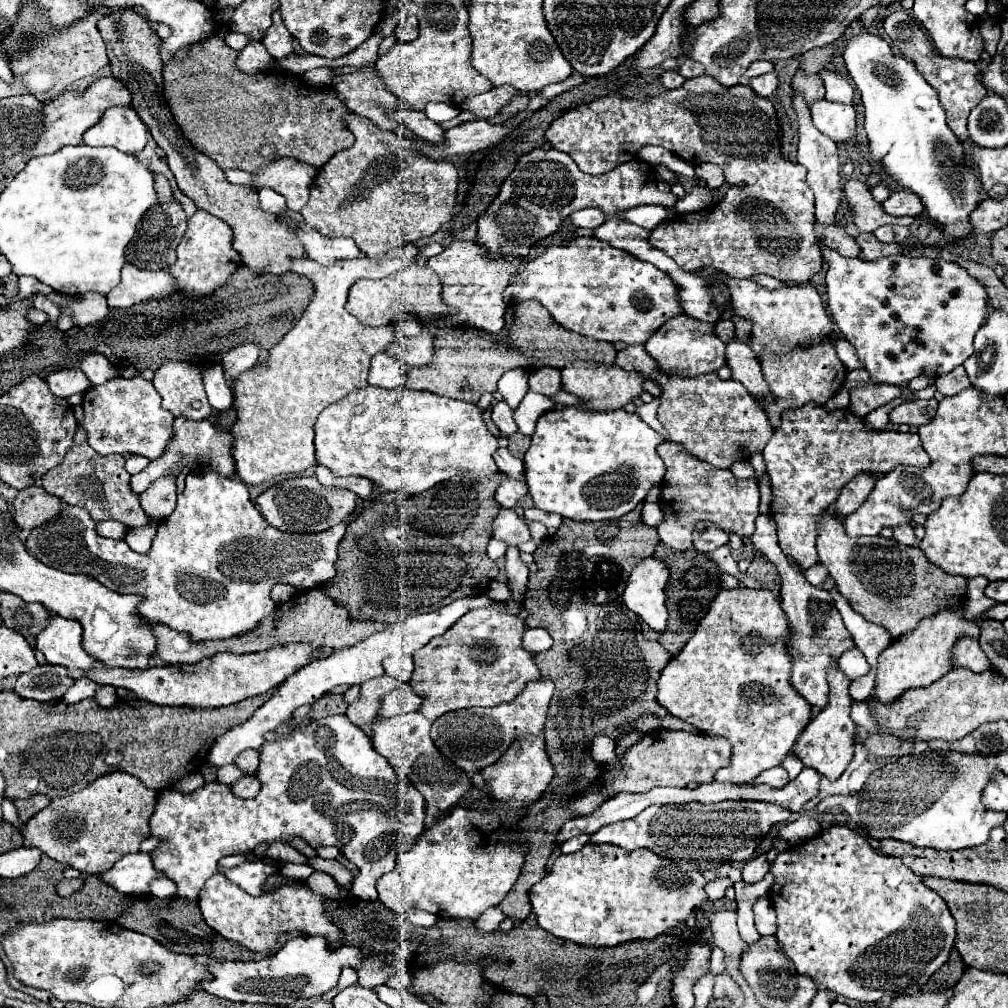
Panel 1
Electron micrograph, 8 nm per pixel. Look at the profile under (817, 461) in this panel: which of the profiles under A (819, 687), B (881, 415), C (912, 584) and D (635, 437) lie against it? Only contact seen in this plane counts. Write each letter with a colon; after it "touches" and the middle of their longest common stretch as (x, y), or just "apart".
A: touches (777, 537)
B: touches (873, 428)
C: touches (818, 533)
D: apart

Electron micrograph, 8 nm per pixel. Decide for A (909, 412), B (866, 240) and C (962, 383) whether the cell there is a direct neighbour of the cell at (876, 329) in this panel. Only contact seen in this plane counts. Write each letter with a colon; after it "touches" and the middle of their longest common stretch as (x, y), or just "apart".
A: apart
B: touches (879, 257)
C: touches (949, 371)

